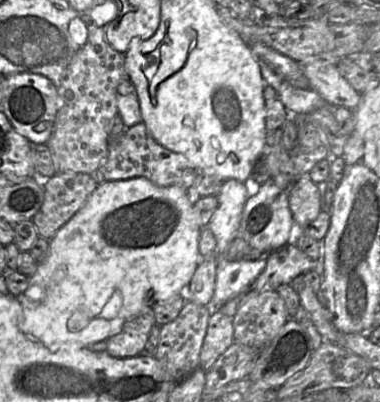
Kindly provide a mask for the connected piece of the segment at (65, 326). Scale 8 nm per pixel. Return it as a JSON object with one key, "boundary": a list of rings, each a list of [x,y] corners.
{"boundary":[[[137,177],[137,178],[127,179],[127,180],[107,181],[107,182],[98,184],[97,188],[88,197],[87,201],[82,206],[82,208],[56,232],[56,234],[53,236],[52,239],[49,240],[49,249],[48,249],[47,257],[44,259],[44,261],[42,261],[37,265],[35,273],[28,279],[28,284],[26,289],[17,297],[23,311],[24,330],[27,333],[33,335],[35,338],[37,338],[45,345],[58,347],[58,350],[77,350],[77,349],[95,344],[100,341],[106,341],[108,338],[119,333],[123,324],[133,316],[140,313],[143,308],[152,307],[158,301],[167,300],[176,294],[180,294],[183,287],[190,283],[193,275],[195,274],[196,268],[200,263],[200,257],[202,256],[199,252],[199,238],[200,238],[201,229],[202,227],[201,227],[199,212],[195,209],[194,203],[190,199],[190,195],[188,191],[180,186],[177,186],[177,185],[157,186],[156,184],[154,184],[153,182],[151,182],[150,180],[144,177]]]}

